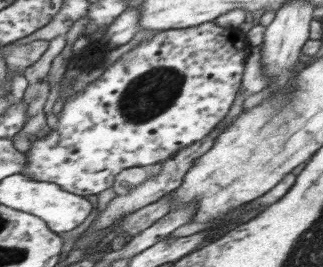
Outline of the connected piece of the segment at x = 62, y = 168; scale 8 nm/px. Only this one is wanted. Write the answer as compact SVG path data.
M207 21L198 26L186 27L185 29L170 29L161 31L151 39L143 39L138 45L135 45L130 51L120 56L115 62L107 68L103 74L93 82L87 84L85 88L77 92L77 95L71 96L57 115L57 125L52 130L46 129L31 141L31 147L24 153L26 163L21 168L20 175L25 175L28 179L37 182L55 183L63 191L72 192L74 195L88 196L98 195L106 189L112 188L115 177L119 172L128 167L151 167L155 163L160 163L172 156L173 153L191 146L200 141L202 137L207 136L231 111L231 105L235 101L237 91L241 88L241 77L246 58L249 54L249 43L246 33L238 28L225 28L215 24L215 21Z

